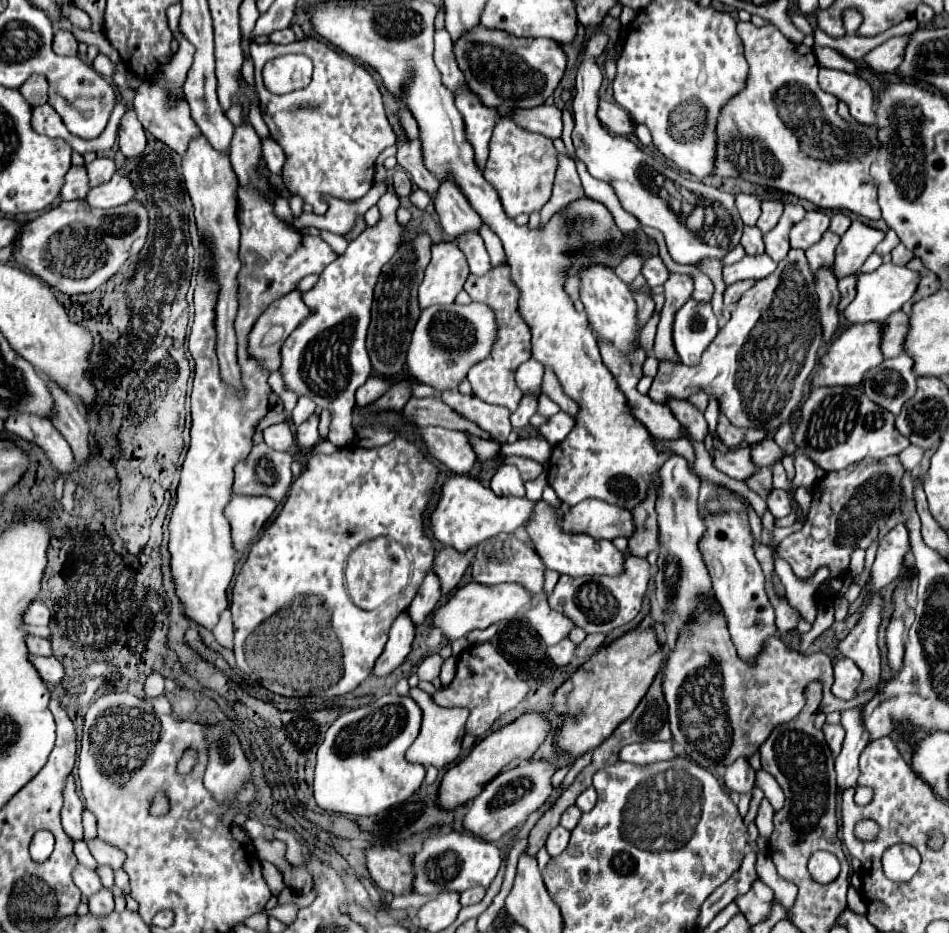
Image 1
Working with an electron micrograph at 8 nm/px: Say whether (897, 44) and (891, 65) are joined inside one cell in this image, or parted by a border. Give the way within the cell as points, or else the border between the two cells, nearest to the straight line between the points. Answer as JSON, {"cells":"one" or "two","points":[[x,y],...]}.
{"cells":"one","points":[[890,65]]}

